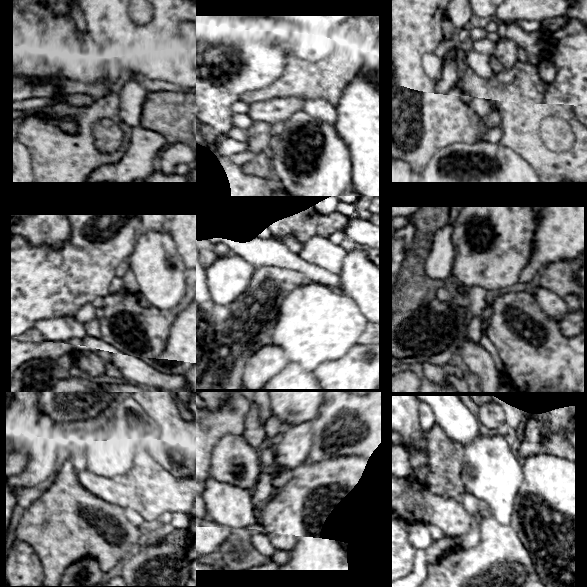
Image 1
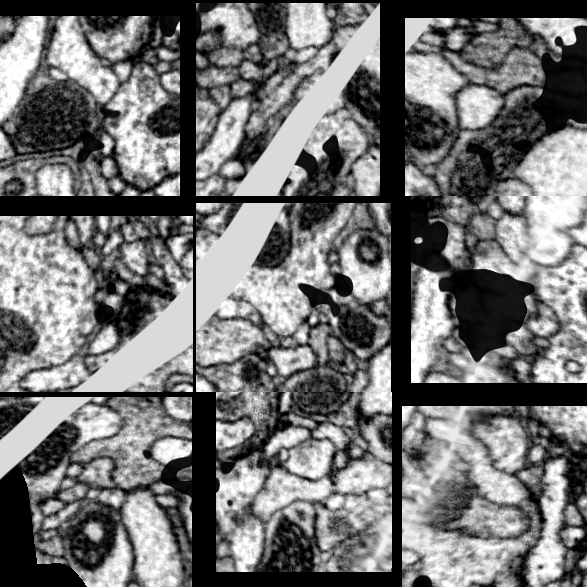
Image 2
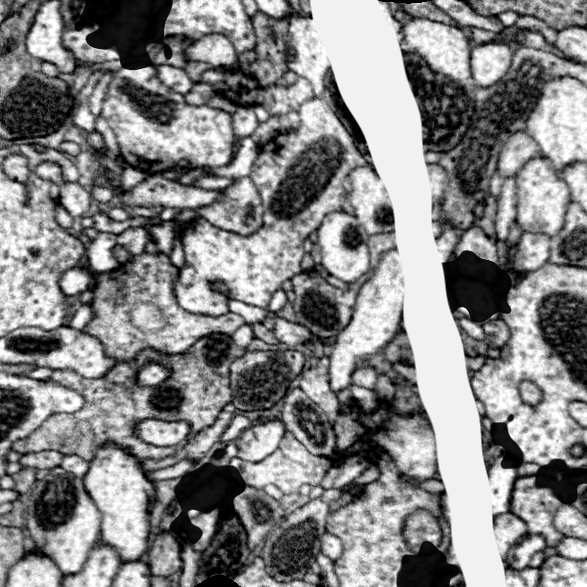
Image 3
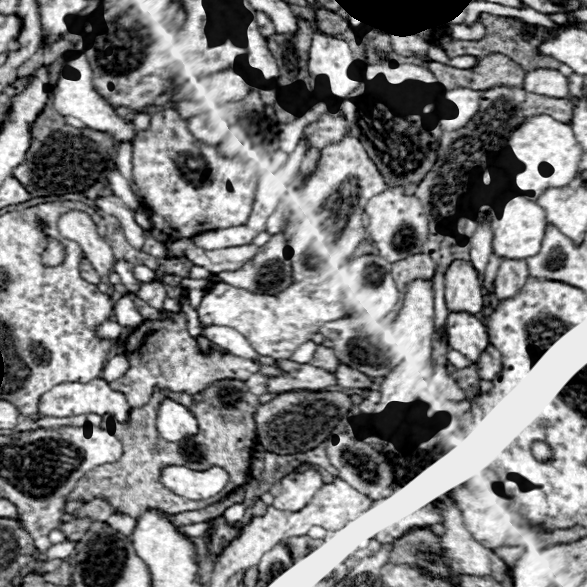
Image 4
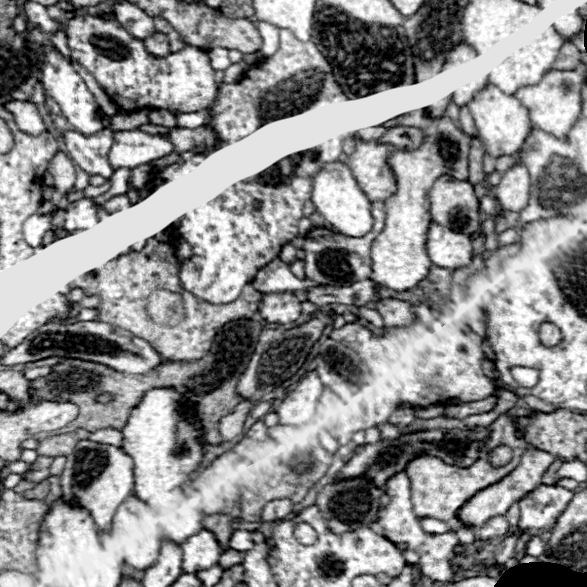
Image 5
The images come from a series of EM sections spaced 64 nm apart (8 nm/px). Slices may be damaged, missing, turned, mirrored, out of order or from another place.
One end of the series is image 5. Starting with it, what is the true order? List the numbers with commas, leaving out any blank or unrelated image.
5, 1, 3, 4, 2

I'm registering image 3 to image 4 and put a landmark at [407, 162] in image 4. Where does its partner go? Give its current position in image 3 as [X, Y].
[439, 121]

